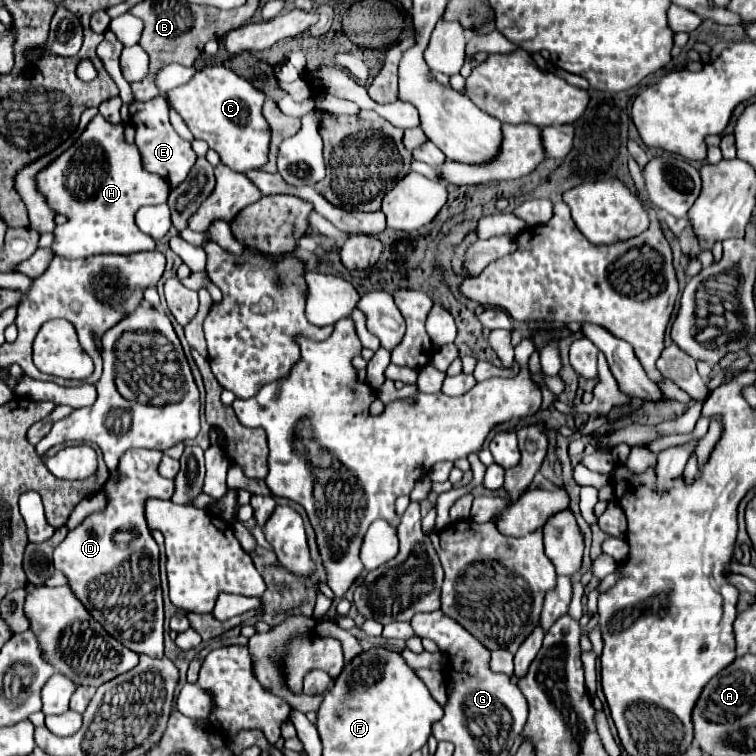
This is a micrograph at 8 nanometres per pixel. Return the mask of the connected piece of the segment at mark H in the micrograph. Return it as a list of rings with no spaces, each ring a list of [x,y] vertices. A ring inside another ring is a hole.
[[[100,114],[94,120],[90,120],[82,136],[60,158],[56,158],[46,170],[38,174],[38,188],[58,214],[66,214],[70,218],[68,224],[56,226],[54,230],[56,240],[52,244],[52,250],[56,252],[56,256],[88,258],[96,254],[134,254],[156,248],[154,238],[140,232],[140,228],[134,222],[134,216],[138,208],[146,204],[164,204],[168,200],[170,186],[156,174],[146,174],[142,170],[138,148],[124,140],[124,122],[110,124]]]

